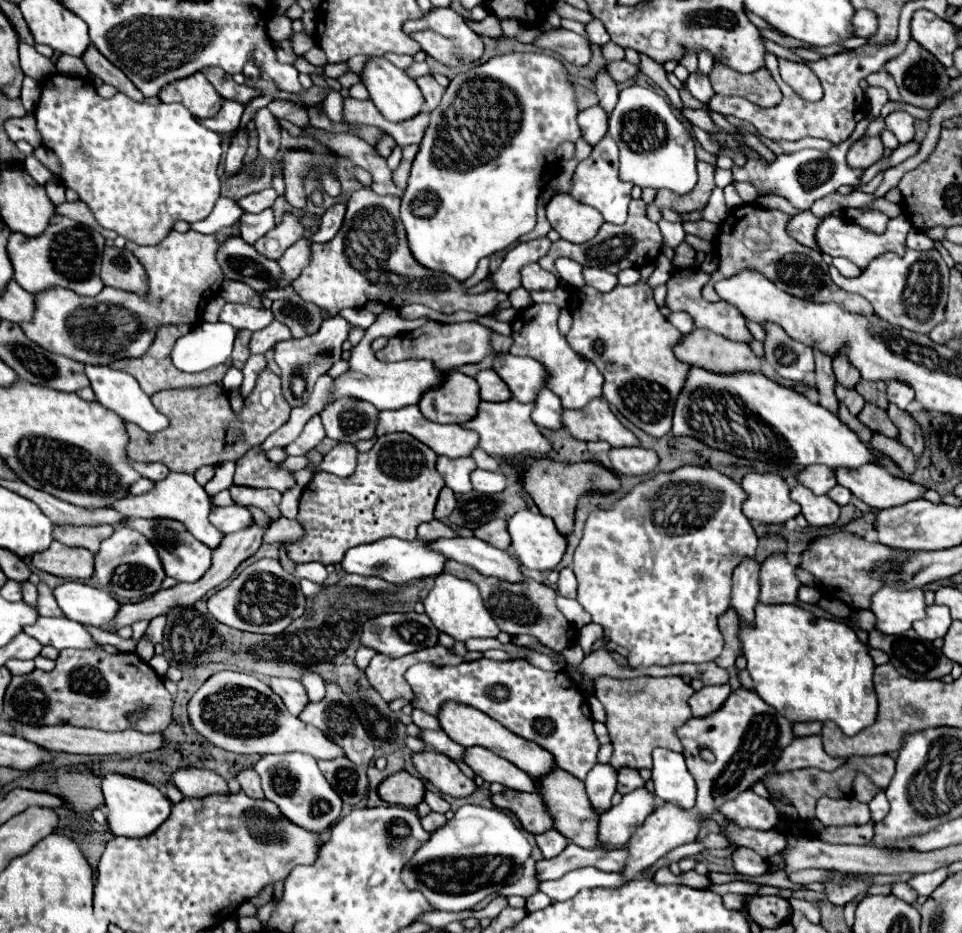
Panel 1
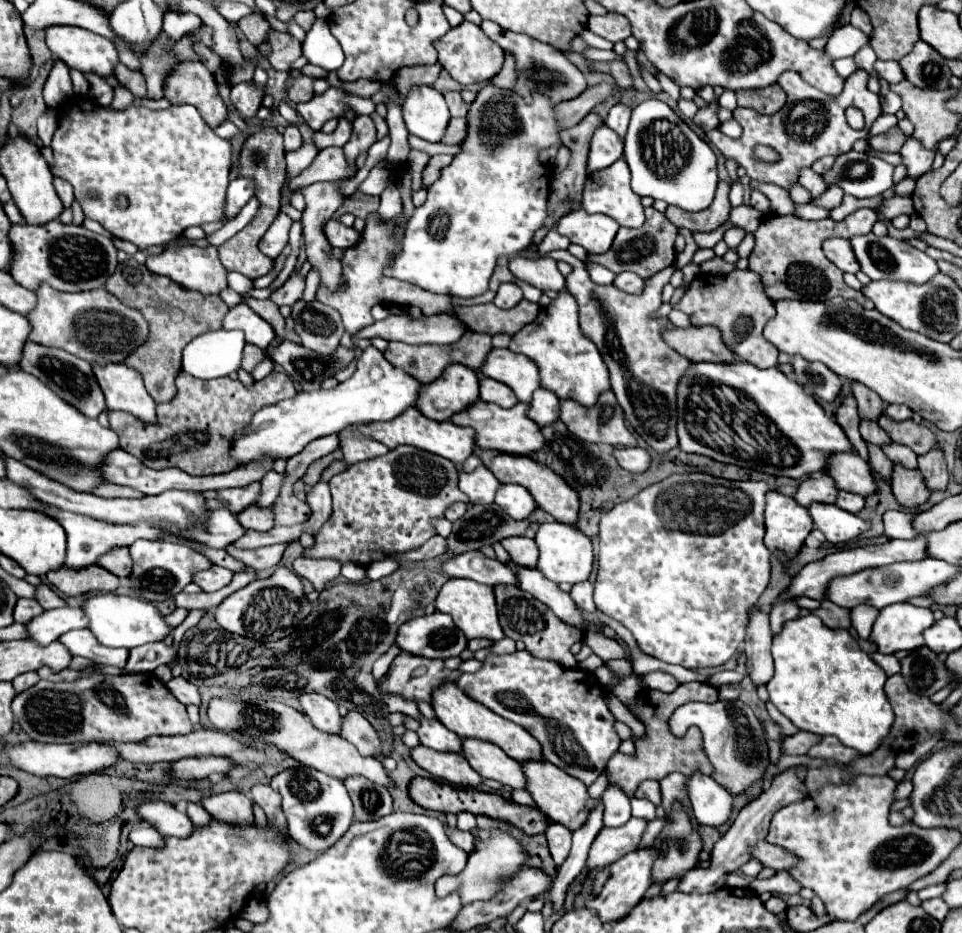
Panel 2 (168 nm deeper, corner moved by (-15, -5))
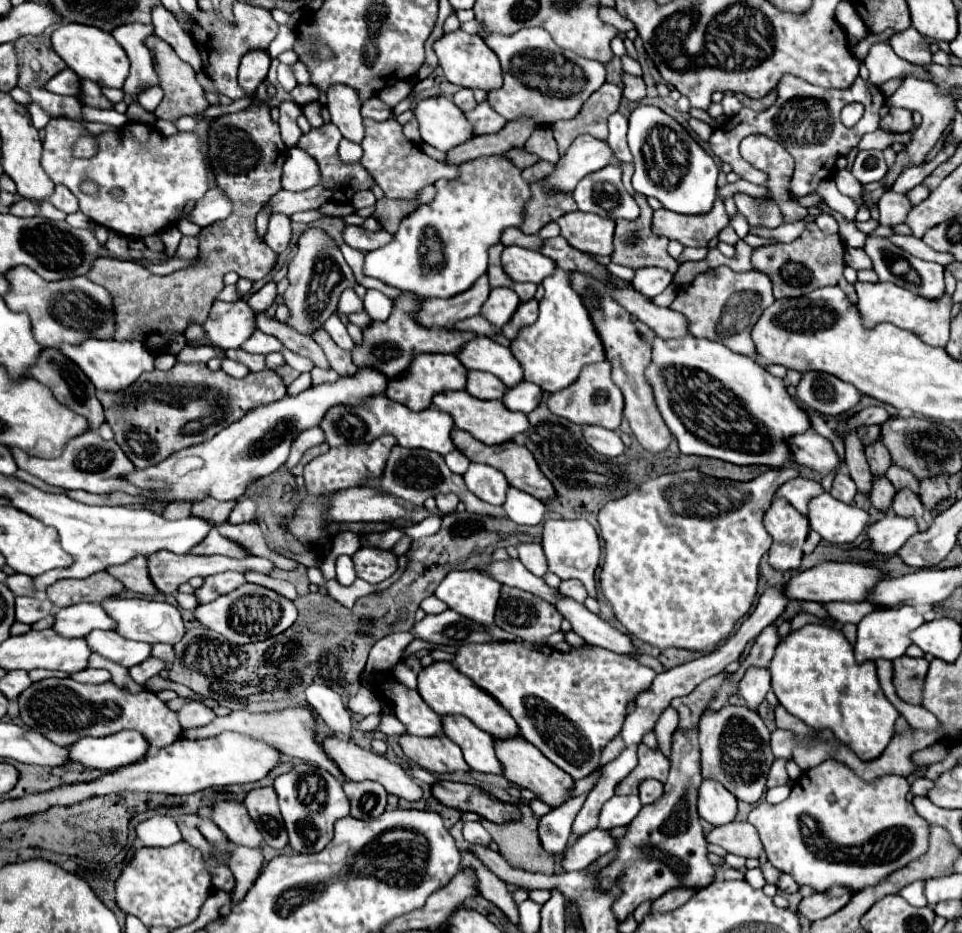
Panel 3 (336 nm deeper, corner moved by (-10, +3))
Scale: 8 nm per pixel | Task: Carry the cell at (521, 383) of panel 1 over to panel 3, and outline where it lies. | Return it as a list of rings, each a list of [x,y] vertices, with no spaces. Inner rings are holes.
[[[476,336],[474,340],[466,342],[466,346],[462,346],[462,350],[458,352],[458,358],[466,370],[490,372],[498,380],[502,380],[506,388],[516,386],[516,382],[524,378],[518,360],[512,358],[510,350],[486,336]]]

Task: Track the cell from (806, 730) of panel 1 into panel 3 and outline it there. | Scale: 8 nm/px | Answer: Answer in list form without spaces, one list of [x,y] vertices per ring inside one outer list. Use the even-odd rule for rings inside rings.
[[[788,730],[772,732],[770,744],[772,744],[772,752],[776,758],[784,758],[784,760],[792,758],[792,746],[794,746],[794,734],[792,732],[788,732]]]

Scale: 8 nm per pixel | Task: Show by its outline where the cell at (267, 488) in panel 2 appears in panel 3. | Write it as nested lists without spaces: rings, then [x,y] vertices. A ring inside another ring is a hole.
[[[252,500],[238,502],[238,504],[232,508],[228,522],[230,522],[230,524],[242,524],[242,522],[250,522],[250,520],[254,518],[254,512],[256,512],[256,504],[254,504]]]

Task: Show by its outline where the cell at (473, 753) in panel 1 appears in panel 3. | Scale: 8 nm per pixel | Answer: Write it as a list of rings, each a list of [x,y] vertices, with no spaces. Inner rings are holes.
[[[442,716],[442,732],[462,748],[464,760],[472,770],[500,774],[500,760],[494,756],[494,740],[488,732],[474,726],[466,716]]]

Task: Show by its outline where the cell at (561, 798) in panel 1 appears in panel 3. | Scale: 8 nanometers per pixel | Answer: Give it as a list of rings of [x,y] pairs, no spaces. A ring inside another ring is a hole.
[[[512,736],[512,738],[502,738],[502,740],[496,738],[494,750],[502,764],[502,774],[512,784],[532,790],[542,802],[550,804],[552,808],[560,806],[562,802],[566,802],[570,798],[570,792],[574,788],[574,780],[570,778],[570,774],[562,774],[562,770],[558,770],[558,766],[554,766],[550,760],[542,758],[542,754],[538,754],[538,748],[530,746],[530,742],[526,742],[522,736]]]

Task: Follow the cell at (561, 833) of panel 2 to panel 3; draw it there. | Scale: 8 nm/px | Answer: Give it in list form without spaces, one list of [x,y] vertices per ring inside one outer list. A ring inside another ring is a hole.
[[[584,794],[578,798],[570,798],[566,804],[560,804],[550,814],[540,818],[538,834],[540,834],[540,842],[546,852],[560,854],[566,848],[570,830],[572,830],[572,822],[574,822],[578,810],[582,808],[582,802],[585,802],[586,797],[587,795]]]

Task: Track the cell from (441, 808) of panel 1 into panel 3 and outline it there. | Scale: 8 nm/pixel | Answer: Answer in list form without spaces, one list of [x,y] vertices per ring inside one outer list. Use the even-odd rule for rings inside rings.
[[[466,822],[464,824],[464,838],[470,844],[480,844],[480,846],[488,846],[492,842],[490,834],[482,828],[480,822]]]

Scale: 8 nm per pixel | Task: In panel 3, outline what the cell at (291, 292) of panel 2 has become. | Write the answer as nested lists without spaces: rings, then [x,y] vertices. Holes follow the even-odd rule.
[[[268,282],[248,298],[248,306],[252,308],[252,312],[256,316],[256,314],[264,312],[266,308],[270,308],[274,304],[274,300],[276,300],[276,284]]]

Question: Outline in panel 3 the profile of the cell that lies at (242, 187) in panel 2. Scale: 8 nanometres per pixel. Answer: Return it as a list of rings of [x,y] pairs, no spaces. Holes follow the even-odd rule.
[[[212,188],[204,194],[204,198],[196,202],[194,210],[188,214],[188,220],[198,224],[200,228],[206,228],[212,222],[218,222],[230,216],[230,210],[232,210],[230,198],[220,188]]]

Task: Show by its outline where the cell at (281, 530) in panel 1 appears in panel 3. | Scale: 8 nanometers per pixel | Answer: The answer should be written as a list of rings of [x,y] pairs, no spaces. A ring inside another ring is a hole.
[[[216,528],[210,530],[210,534],[204,538],[204,542],[194,546],[194,550],[190,550],[190,552],[198,554],[198,556],[212,556],[212,554],[230,556],[230,558],[244,558],[244,556],[248,556],[248,552],[242,546],[238,546],[236,542],[232,542],[228,538],[222,538]]]

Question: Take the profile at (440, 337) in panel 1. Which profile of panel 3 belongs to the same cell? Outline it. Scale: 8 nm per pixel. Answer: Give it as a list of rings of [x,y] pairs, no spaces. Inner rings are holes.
[[[404,292],[398,298],[394,298],[394,310],[388,320],[376,322],[372,320],[362,330],[362,344],[354,344],[350,350],[354,364],[366,364],[366,368],[378,370],[380,374],[386,374],[386,378],[396,378],[404,374],[416,354],[422,352],[440,352],[440,354],[456,354],[468,340],[476,338],[474,332],[460,332],[460,330],[442,330],[442,328],[426,328],[416,320],[415,313],[421,307],[418,296]]]

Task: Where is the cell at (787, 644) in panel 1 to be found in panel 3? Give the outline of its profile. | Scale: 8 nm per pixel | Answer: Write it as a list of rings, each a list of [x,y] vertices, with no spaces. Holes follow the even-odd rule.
[[[806,624],[798,632],[788,634],[776,646],[776,654],[770,662],[770,674],[772,674],[774,694],[792,716],[800,718],[812,730],[830,730],[838,742],[852,748],[852,752],[864,762],[878,758],[896,734],[896,720],[900,714],[886,700],[876,676],[874,662],[856,664],[854,648],[836,628],[824,624]]]

